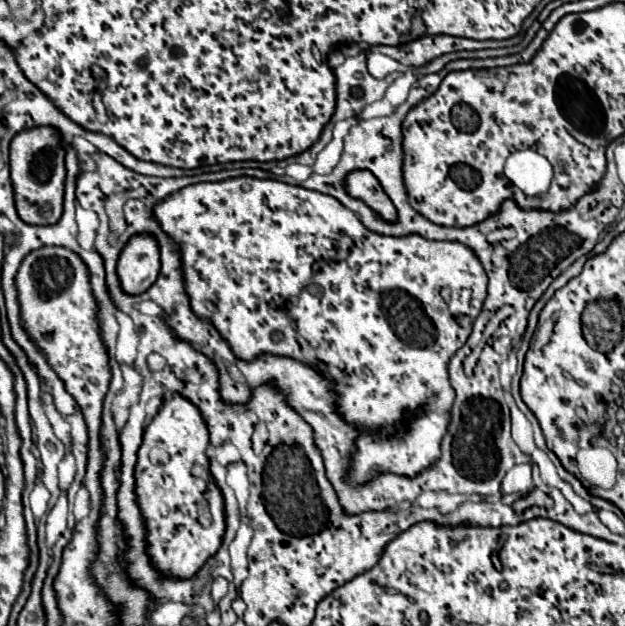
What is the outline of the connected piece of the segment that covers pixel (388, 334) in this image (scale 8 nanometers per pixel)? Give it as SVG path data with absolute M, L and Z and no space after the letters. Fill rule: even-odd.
M250 176L228 178L222 182L200 182L200 184L186 186L178 192L166 196L162 202L154 204L152 214L182 254L184 292L190 300L190 308L194 310L194 314L198 314L198 318L208 320L218 330L218 334L228 342L228 346L236 358L250 362L250 360L258 358L260 354L274 354L274 356L294 358L320 372L324 372L326 368L332 366L332 368L340 368L346 374L344 380L336 382L338 414L348 424L356 426L362 432L356 438L356 444L354 444L356 450L350 454L350 466L346 470L346 478L350 484L360 486L360 484L370 482L378 474L386 474L386 472L414 478L422 470L430 468L440 458L440 442L442 442L442 436L446 434L446 428L450 422L450 408L454 402L454 390L448 382L448 362L454 356L454 352L458 348L462 348L464 342L468 340L468 336L472 332L472 324L482 310L482 302L486 298L486 286L488 286L486 272L484 272L482 264L478 262L478 256L468 246L462 246L462 242L426 240L418 234L408 234L402 238L380 236L380 234L366 230L366 226L362 226L362 222L332 196L304 190L300 186L288 186L278 180L260 180L260 178L250 178ZM342 234L352 238L352 248L350 248L346 260L334 260L334 258L330 258L330 252L336 248L336 242L340 240ZM206 302L212 302L216 306L216 312L210 312L206 308ZM394 430L404 430L404 434L394 436Z

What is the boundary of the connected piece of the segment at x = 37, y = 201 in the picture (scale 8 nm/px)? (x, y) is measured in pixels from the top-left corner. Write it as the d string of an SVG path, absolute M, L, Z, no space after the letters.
M32 128L16 134L10 142L10 180L14 188L14 202L22 222L32 226L56 224L62 216L64 196L64 148L54 128Z

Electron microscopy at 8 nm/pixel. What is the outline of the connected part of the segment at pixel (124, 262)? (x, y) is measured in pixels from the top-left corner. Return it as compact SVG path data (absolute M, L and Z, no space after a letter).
M134 236L122 250L116 266L124 294L136 296L146 292L158 278L160 252L152 236Z

